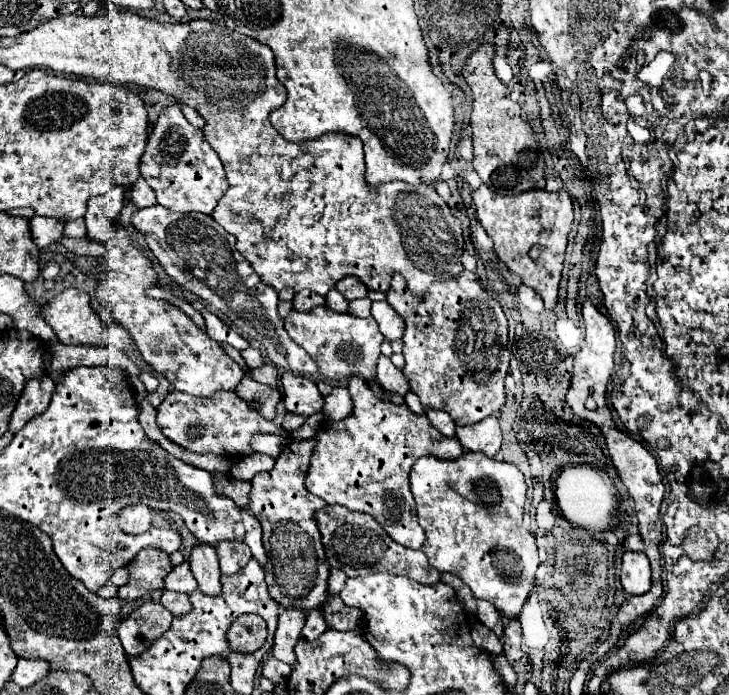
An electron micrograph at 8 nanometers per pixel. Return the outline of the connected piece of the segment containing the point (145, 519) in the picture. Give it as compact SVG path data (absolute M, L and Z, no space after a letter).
M144 504L126 506L118 514L118 526L128 534L142 534L142 532L150 530L150 526L152 526L152 512L154 510Z

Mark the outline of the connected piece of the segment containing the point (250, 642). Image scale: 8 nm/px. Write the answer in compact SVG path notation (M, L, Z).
M242 614L228 629L227 639L232 652L252 653L266 640L266 622L256 614Z

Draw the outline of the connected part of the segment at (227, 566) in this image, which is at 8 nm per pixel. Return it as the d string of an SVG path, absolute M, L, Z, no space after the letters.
M224 540L216 544L216 552L220 558L220 570L224 576L236 574L252 556L248 546L244 546L242 542L236 540Z

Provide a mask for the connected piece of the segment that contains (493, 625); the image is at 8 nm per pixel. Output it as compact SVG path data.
M478 600L478 618L484 626L488 626L496 636L502 636L502 618L500 614L496 614L496 608L490 604L490 602L484 602L484 600Z

